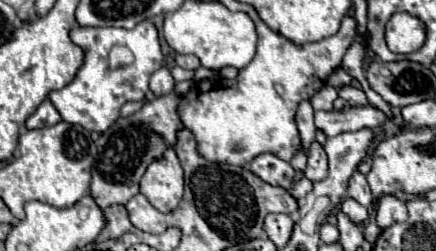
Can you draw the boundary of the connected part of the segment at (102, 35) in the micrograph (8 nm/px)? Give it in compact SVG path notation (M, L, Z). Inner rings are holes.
M142 20L132 30L126 28L82 28L74 26L70 30L70 40L84 50L84 62L76 72L74 80L66 84L62 90L54 90L48 94L48 100L60 112L62 120L68 124L78 124L86 130L106 132L112 122L120 116L120 108L126 102L140 102L148 92L148 80L152 72L162 68L162 50L158 42L158 30L150 20ZM112 46L128 46L136 60L132 66L122 70L108 70L106 56Z

